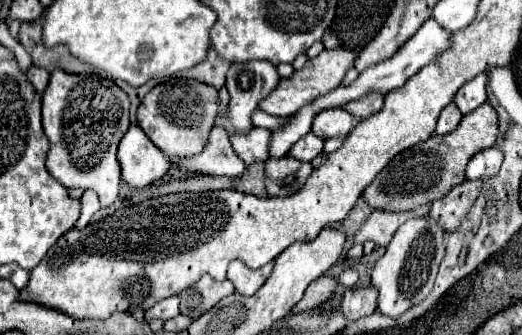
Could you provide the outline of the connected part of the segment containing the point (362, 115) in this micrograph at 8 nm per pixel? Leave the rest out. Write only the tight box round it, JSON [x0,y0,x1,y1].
[344,91,386,121]

